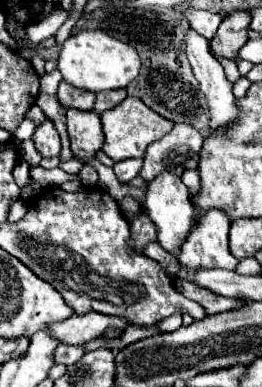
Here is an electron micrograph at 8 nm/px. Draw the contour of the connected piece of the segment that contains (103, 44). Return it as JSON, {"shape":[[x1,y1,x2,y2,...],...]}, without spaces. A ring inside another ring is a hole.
{"shape":[[80,31,64,41,58,55,58,71,68,85,100,93,108,89,128,87,128,83,134,81,140,71,140,57,134,47,110,37,104,31]]}

